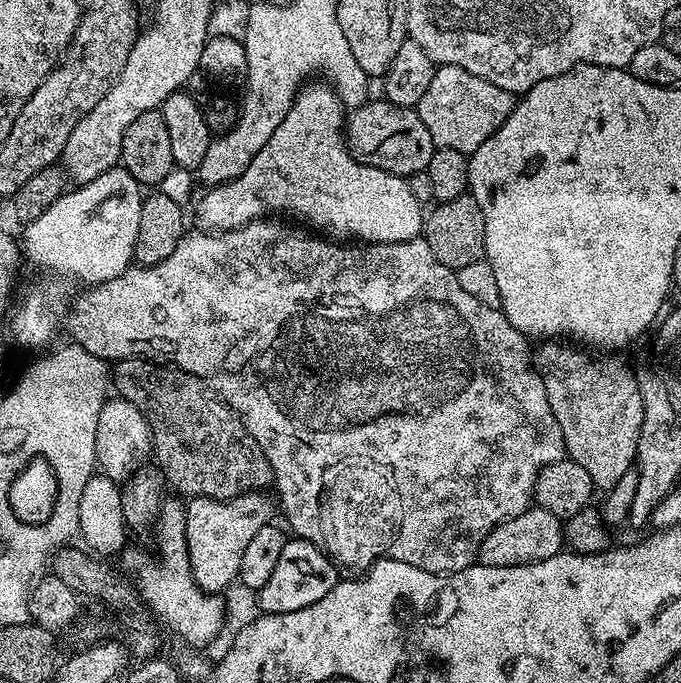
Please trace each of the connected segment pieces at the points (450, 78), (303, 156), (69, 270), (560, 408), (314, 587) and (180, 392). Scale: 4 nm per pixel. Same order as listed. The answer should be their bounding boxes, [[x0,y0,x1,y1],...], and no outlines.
[[418,64,513,154],[195,83,421,244],[22,171,142,286],[534,342,644,490],[258,538,338,613],[110,358,273,500]]

